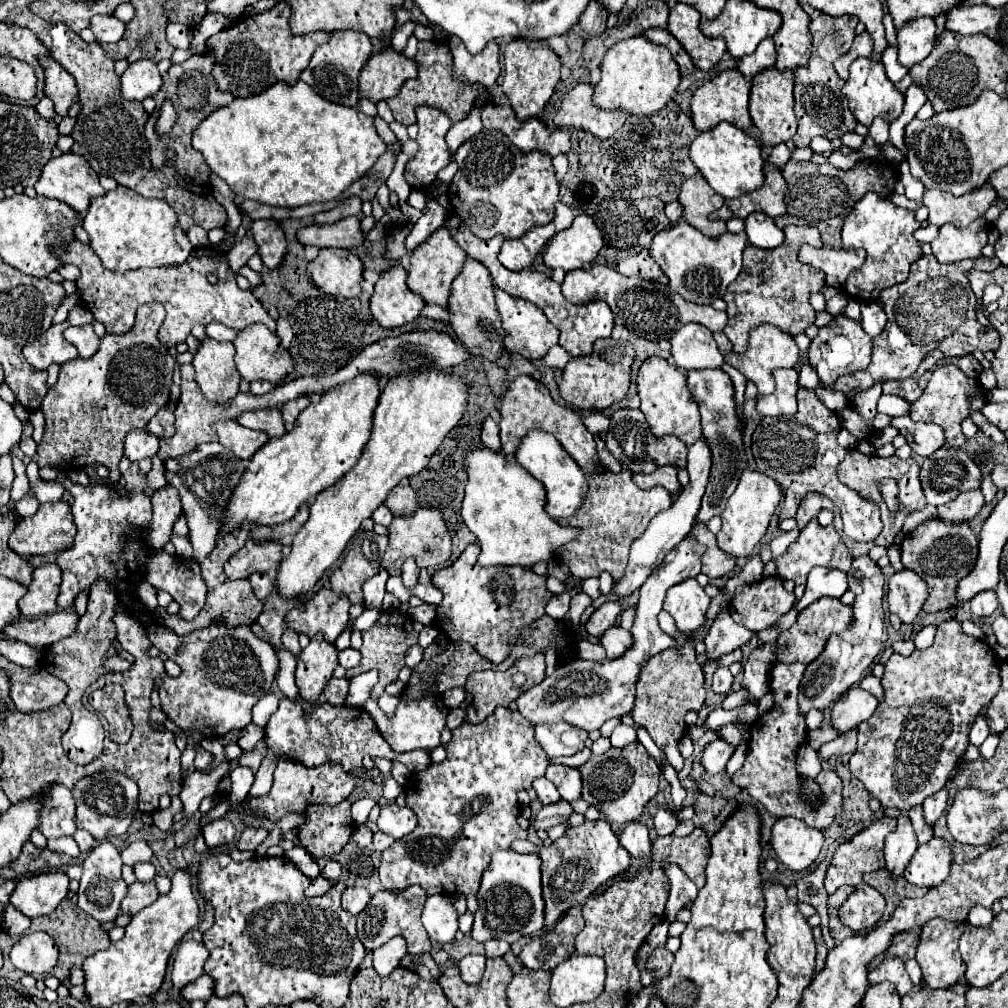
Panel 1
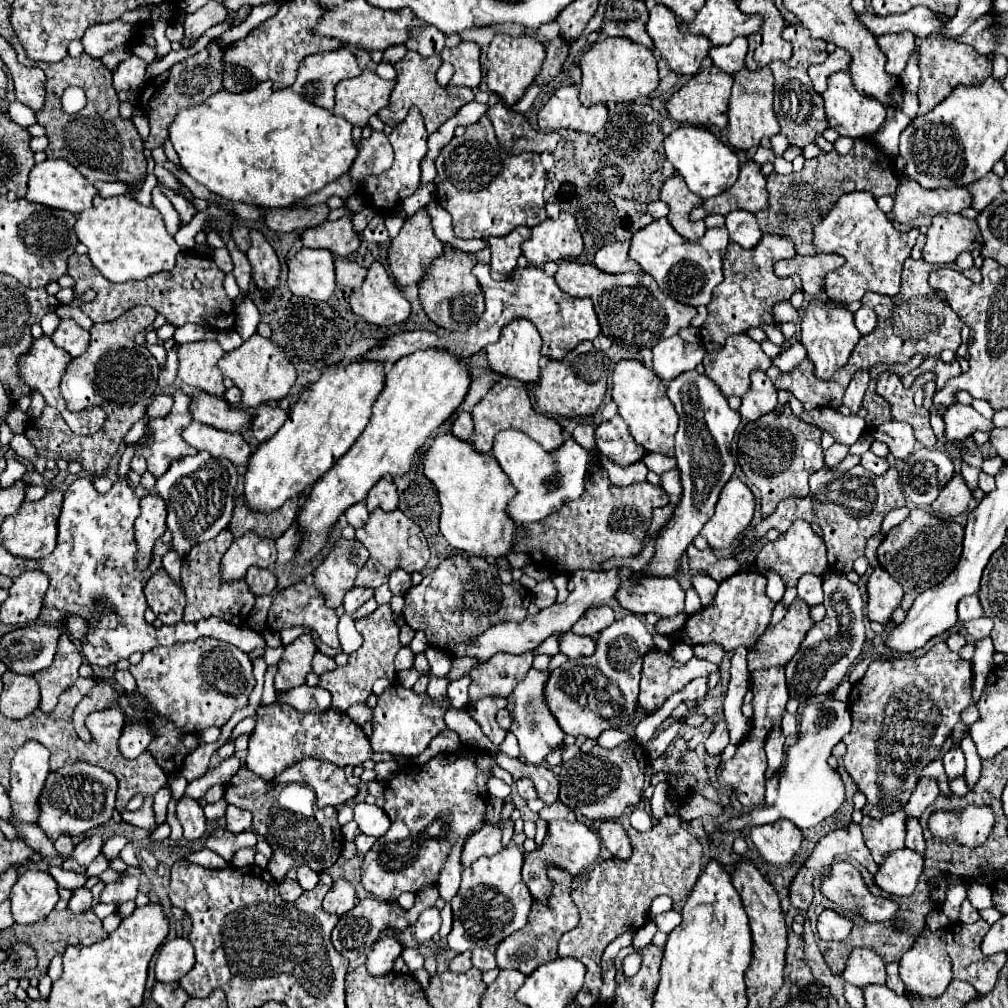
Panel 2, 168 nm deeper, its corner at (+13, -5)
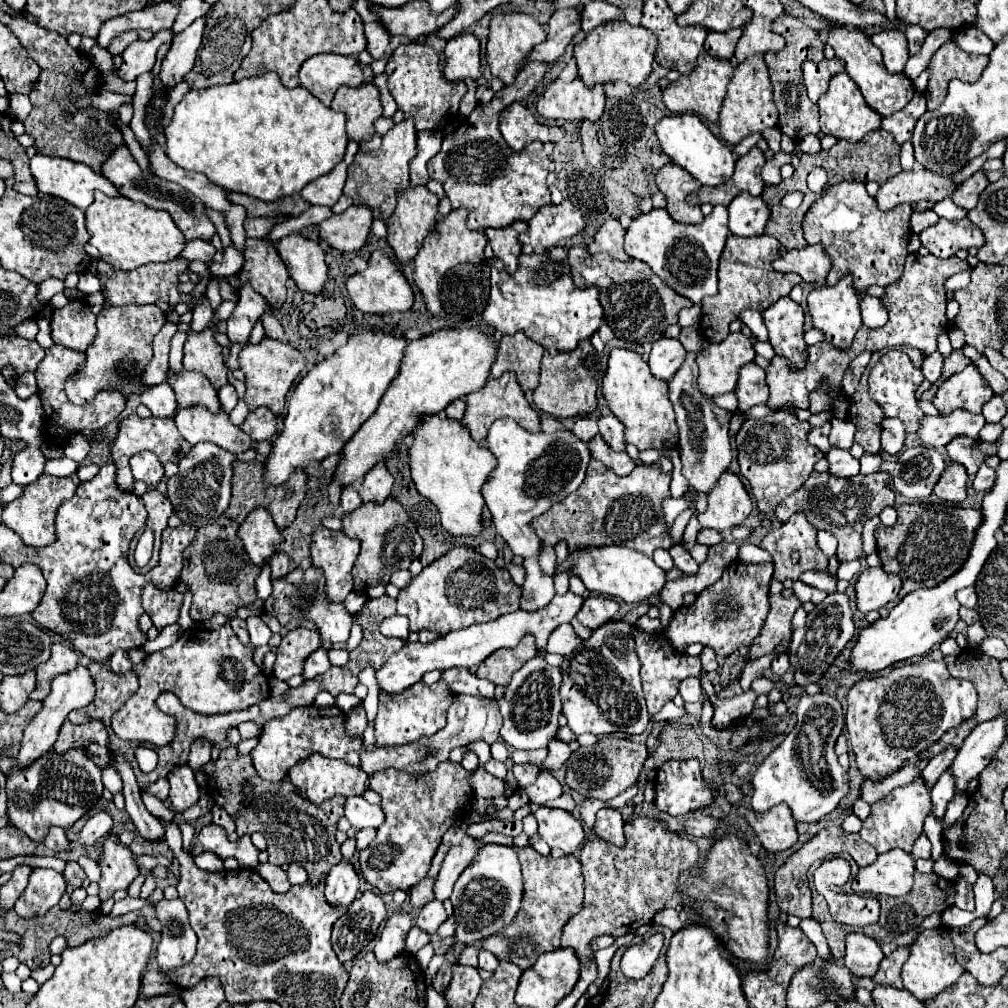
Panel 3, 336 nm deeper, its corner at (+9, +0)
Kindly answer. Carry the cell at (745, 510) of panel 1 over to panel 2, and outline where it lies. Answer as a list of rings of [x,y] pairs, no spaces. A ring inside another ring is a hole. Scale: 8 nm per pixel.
[[[731,477],[719,495],[715,515],[703,525],[701,535],[709,541],[711,549],[729,549],[737,541],[737,537],[749,527],[753,519],[753,511],[755,511],[755,499],[753,499],[751,489],[737,477]]]

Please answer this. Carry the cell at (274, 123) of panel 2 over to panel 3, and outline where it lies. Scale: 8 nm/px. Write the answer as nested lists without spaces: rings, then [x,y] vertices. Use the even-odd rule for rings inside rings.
[[[275,72],[245,78],[207,90],[189,90],[175,106],[171,124],[165,130],[167,156],[181,168],[201,172],[211,182],[231,192],[249,194],[253,198],[273,202],[301,192],[309,182],[331,172],[345,156],[347,132],[343,112],[335,112],[321,104],[307,88],[285,88]]]

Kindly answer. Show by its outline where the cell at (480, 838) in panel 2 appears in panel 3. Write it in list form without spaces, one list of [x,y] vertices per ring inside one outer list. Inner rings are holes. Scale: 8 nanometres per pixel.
[[[465,836],[457,846],[453,846],[449,850],[449,854],[443,860],[443,868],[441,868],[439,876],[437,876],[437,882],[433,886],[433,892],[435,892],[437,900],[441,900],[441,902],[449,900],[455,880],[461,876],[465,866],[469,866],[469,862],[477,856],[477,852],[483,846],[485,846],[485,842],[481,842],[479,838]]]

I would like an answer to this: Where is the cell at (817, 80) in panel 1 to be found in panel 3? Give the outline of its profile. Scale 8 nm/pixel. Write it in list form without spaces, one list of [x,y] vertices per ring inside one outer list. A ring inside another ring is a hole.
[[[787,14],[779,16],[773,22],[773,30],[777,34],[781,34],[787,42],[781,52],[765,56],[765,62],[769,66],[769,74],[771,74],[771,84],[773,84],[773,100],[779,110],[779,130],[795,140],[801,140],[807,134],[819,134],[821,132],[819,106],[815,102],[811,102],[805,92],[805,80],[803,80],[801,66],[805,60],[823,60],[825,42],[821,40],[821,36],[815,30],[805,26],[799,18],[793,18]]]

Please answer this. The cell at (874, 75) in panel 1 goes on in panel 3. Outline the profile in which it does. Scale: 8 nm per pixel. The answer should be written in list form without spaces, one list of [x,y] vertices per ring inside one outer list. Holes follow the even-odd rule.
[[[839,72],[831,78],[829,90],[819,98],[819,114],[821,114],[821,132],[823,134],[833,134],[839,140],[857,142],[867,132],[873,132],[873,130],[881,128],[881,116],[865,102],[857,84],[845,72]]]

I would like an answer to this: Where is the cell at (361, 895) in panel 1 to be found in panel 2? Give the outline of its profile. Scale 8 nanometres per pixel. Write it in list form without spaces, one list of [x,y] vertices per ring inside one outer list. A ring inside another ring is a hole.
[[[335,879],[323,899],[323,909],[331,915],[343,915],[355,905],[355,887],[347,879]]]

